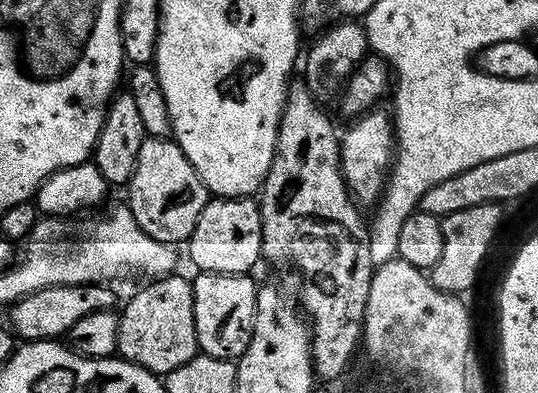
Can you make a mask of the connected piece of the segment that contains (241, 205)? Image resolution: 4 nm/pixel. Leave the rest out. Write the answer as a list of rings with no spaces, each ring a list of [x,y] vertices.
[[[246,196],[209,199],[202,214],[198,214],[198,226],[194,226],[186,242],[187,248],[193,266],[200,272],[221,272],[235,276],[251,273],[251,268],[262,260],[262,218],[259,203]]]

